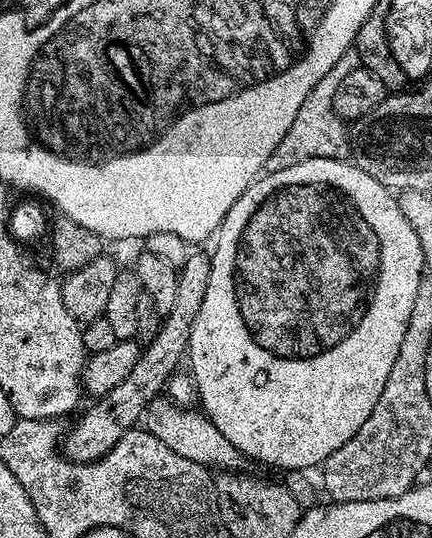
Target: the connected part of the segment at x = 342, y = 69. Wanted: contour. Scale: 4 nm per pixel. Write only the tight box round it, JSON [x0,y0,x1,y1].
[266,47,359,172]

